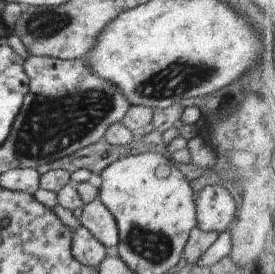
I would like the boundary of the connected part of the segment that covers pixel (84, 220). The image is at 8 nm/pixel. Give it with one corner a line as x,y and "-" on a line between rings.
99,198
84,206
80,223
108,250
114,250
118,245
119,235
115,217

